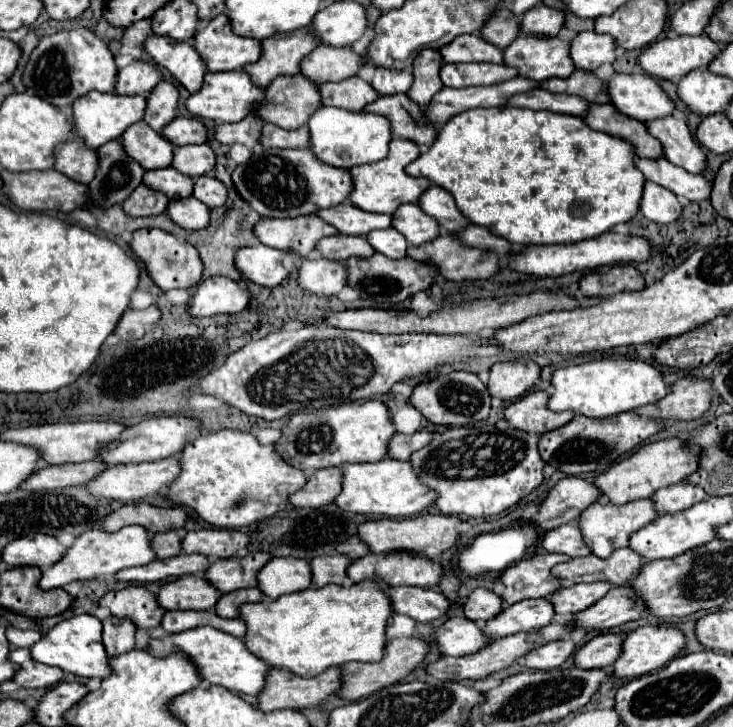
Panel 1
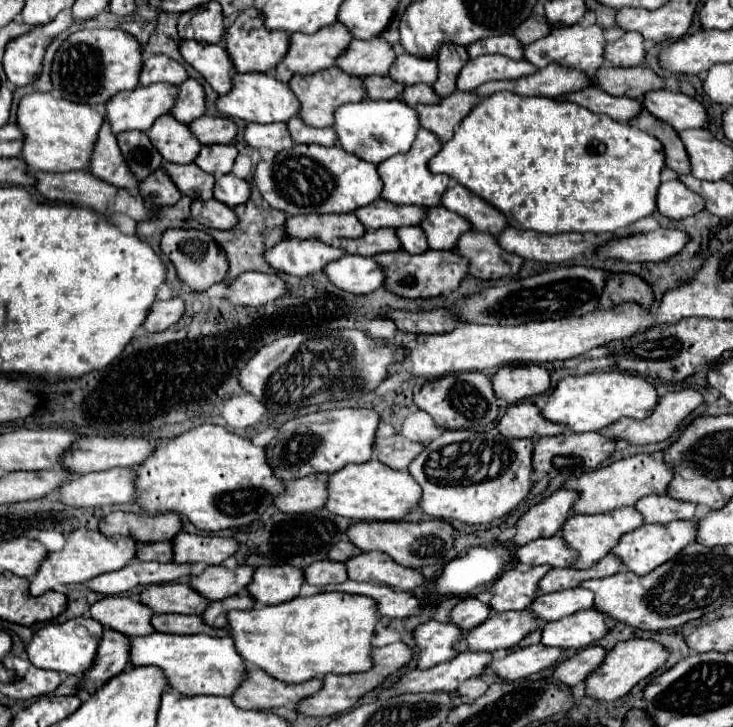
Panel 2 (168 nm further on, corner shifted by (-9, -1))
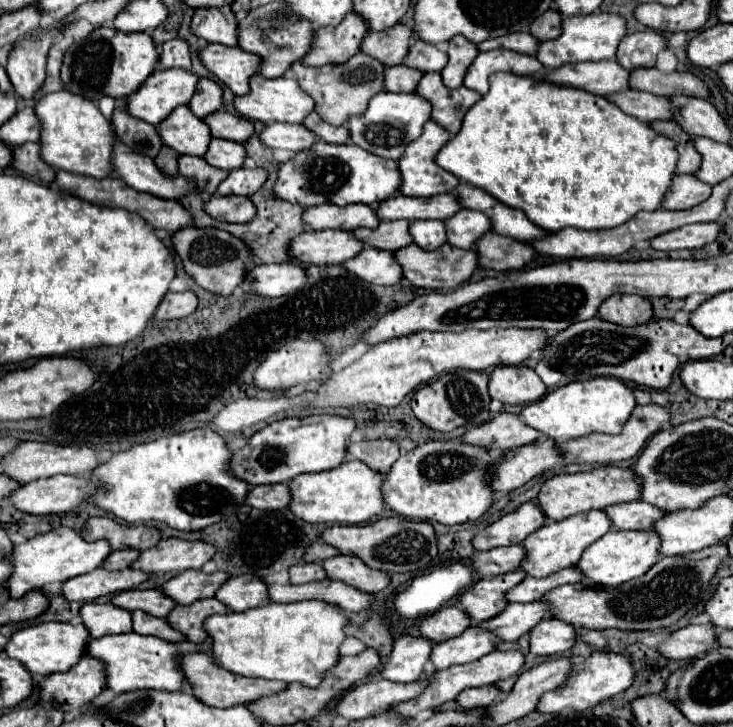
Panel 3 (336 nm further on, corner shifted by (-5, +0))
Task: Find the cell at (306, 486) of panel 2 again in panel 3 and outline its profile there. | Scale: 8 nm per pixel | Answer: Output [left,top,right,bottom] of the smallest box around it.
[245,484,291,510]

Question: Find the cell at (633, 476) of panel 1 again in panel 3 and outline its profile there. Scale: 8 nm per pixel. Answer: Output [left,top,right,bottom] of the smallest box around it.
[537,466,639,520]

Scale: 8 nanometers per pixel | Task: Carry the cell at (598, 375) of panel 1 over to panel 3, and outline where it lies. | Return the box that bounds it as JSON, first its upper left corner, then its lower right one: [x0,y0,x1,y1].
[521,376,635,442]

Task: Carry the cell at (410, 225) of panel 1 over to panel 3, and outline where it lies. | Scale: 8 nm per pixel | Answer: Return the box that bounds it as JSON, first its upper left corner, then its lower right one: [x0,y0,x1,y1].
[445,210,491,248]

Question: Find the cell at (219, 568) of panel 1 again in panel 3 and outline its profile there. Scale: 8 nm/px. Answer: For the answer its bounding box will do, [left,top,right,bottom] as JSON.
[161,570,229,604]

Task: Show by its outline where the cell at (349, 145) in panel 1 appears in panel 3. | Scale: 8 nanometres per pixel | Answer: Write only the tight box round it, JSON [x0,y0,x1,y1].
[349,92,431,160]

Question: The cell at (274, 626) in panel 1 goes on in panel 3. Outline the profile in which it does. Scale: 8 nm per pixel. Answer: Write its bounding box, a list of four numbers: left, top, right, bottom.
[203,600,347,688]

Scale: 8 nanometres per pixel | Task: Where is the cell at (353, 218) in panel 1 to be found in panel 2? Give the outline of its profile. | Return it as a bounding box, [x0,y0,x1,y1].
[355,199,425,229]

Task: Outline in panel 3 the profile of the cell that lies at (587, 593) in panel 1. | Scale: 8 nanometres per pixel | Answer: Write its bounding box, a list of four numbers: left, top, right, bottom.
[477,600,549,642]

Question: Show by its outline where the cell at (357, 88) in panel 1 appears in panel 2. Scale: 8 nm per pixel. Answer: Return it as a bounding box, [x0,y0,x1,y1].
[363,75,403,101]

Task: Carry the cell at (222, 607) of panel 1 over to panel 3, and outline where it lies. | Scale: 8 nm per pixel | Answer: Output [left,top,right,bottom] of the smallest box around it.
[167,598,229,644]

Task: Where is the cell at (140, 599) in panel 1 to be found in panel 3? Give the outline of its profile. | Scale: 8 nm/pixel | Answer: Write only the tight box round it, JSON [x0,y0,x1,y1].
[79,604,131,638]

